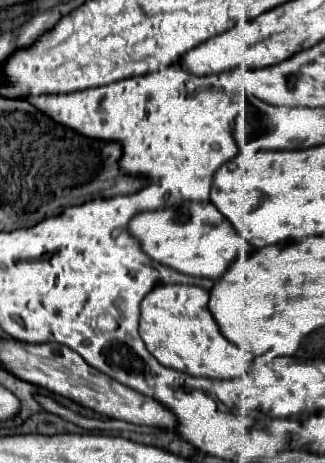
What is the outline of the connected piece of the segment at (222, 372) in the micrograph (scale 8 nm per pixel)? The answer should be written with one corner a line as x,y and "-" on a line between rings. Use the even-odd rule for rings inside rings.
158,285
154,287
140,303
140,337
146,343
146,349
164,365
176,371
184,371
194,377
210,377
210,379
234,379
248,371
252,365
252,355
242,351
238,345
232,345
222,333
208,311
208,291
196,285

